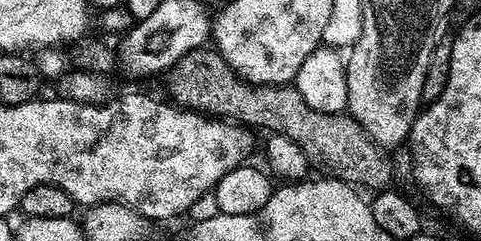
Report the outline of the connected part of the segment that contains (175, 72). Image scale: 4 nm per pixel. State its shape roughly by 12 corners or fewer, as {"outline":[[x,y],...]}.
{"outline":[[217,48],[164,80],[175,106],[292,139],[323,178],[381,191],[391,154],[349,112],[254,85]]}

